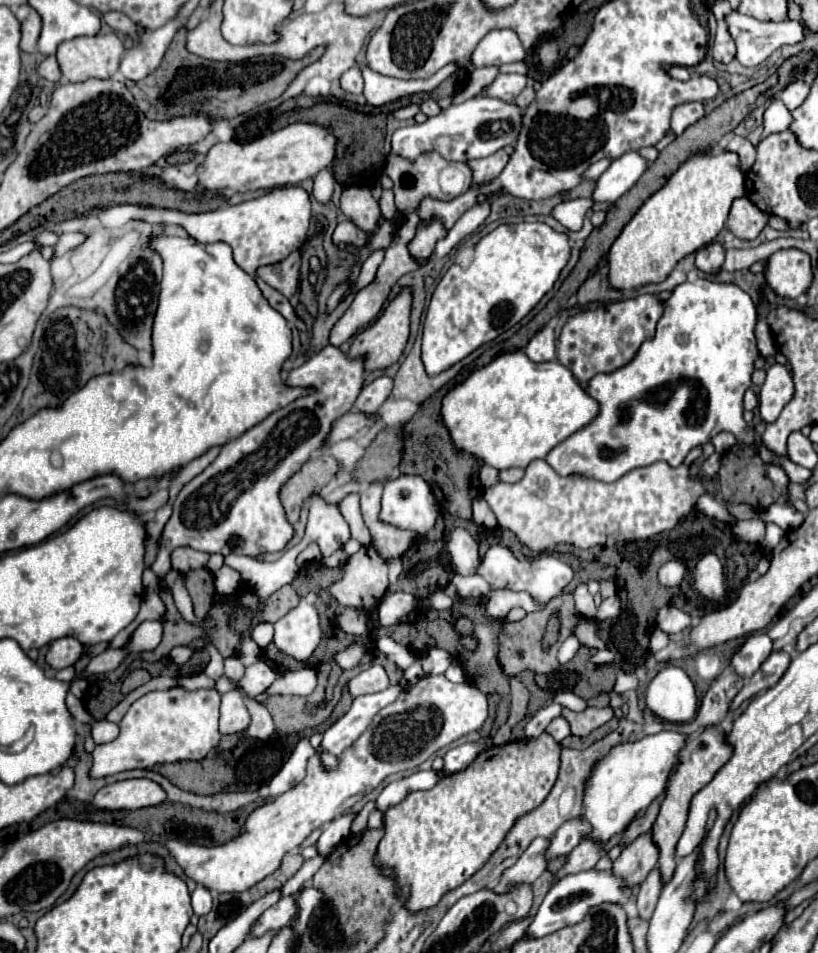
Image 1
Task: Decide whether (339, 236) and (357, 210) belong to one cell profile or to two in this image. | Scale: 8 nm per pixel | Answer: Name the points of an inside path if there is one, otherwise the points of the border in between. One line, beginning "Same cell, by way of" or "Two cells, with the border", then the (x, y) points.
Two cells, with the border (344, 219), (351, 221), (358, 228), (363, 229), (364, 232), (371, 232), (377, 226), (381, 215)

